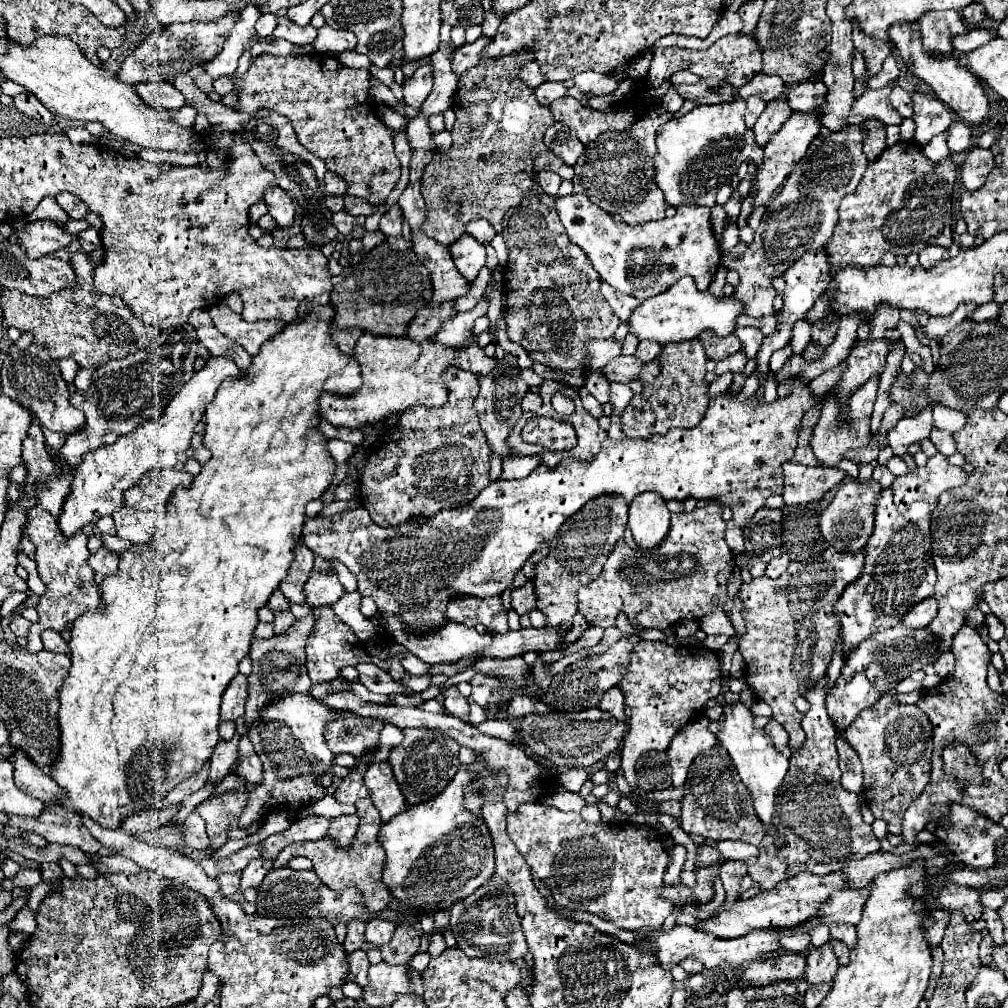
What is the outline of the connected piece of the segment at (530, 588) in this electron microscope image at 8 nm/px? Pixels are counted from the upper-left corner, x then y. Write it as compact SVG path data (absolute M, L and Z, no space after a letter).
M528 583L520 589L512 591L512 609L516 613L528 613L532 607L536 605L536 591L534 591L534 583Z

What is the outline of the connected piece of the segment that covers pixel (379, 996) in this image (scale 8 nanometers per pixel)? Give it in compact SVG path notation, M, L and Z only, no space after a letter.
M384 961L372 965L368 971L368 985L364 987L362 999L370 1007L384 1007L400 993L422 995L422 977L408 977L408 965L386 965Z

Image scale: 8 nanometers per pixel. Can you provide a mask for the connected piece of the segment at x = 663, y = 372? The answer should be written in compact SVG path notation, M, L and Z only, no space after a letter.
M696 337L694 341L680 341L680 345L662 345L662 351L658 355L660 359L660 373L652 383L644 383L642 393L634 395L630 405L626 407L622 415L622 431L626 437L652 437L652 435L664 435L672 427L694 427L700 423L700 417L704 417L704 409L710 403L708 395L708 381L706 377L706 353L702 341Z

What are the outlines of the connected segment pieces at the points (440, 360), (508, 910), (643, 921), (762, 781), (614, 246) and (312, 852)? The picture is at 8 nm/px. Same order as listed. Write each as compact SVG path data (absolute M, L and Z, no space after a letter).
M364 333L356 341L356 349L352 355L362 371L362 385L356 393L336 395L322 393L320 395L320 419L330 421L334 427L350 427L360 429L364 423L374 423L384 419L384 415L406 411L416 405L442 405L446 401L448 389L442 379L442 371L448 365L462 367L472 373L490 373L496 365L492 357L486 357L480 345L474 341L458 345L458 347L440 347L428 341L410 341L404 337L392 335L368 335Z
M490 879L484 883L476 893L468 895L466 899L460 899L450 909L450 929L456 937L458 947L468 955L480 955L480 957L498 957L498 959L518 959L524 957L528 951L522 925L516 915L514 897L506 885L506 881Z
M524 803L518 807L516 813L508 813L506 817L508 821L508 835L512 837L514 845L518 847L520 855L526 859L526 863L532 867L532 873L546 885L552 889L552 899L570 909L570 911L588 911L592 915L598 915L606 921L612 921L616 927L622 927L622 929L628 929L628 931L652 931L652 929L660 929L660 925L664 923L664 919L672 913L672 903L670 901L664 901L658 897L660 893L660 887L662 887L662 877L666 873L666 865L668 865L668 853L664 849L664 843L660 841L660 837L654 833L654 829L650 827L622 827L620 831L612 831L608 825L604 823L596 823L596 825L590 825L586 823L580 813L566 813L566 811L560 811L556 807L550 807L550 805L544 805L544 803Z
M740 701L732 705L724 705L724 729L716 735L722 741L722 747L728 751L728 755L734 761L734 767L742 779L742 783L748 787L754 799L754 811L758 819L762 821L764 827L772 825L774 817L774 805L778 797L780 783L784 781L788 767L790 767L790 757L786 753L776 751L772 745L772 739L764 733L764 729L756 729L752 723L752 711L746 709Z
M568 195L556 199L560 221L576 243L592 261L600 277L614 289L632 297L648 299L670 289L684 275L694 277L700 291L706 291L720 265L718 239L710 227L710 209L700 205L680 205L672 219L630 227L624 221L614 221L610 213L594 205L586 195Z
M360 799L356 801L356 815L360 817L360 827L358 833L352 841L350 851L340 851L332 845L330 839L320 839L320 841L302 841L302 843L292 843L288 845L288 859L290 857L308 857L314 863L314 873L320 877L320 881L324 881L324 885L328 885L334 891L342 891L346 887L356 887L360 889L362 897L364 897L364 907L378 911L386 909L390 903L390 893L388 889L384 889L384 881L382 881L382 871L384 871L384 849L378 841L378 833L382 829L382 821L380 821L380 813L378 809L372 805L372 799Z

